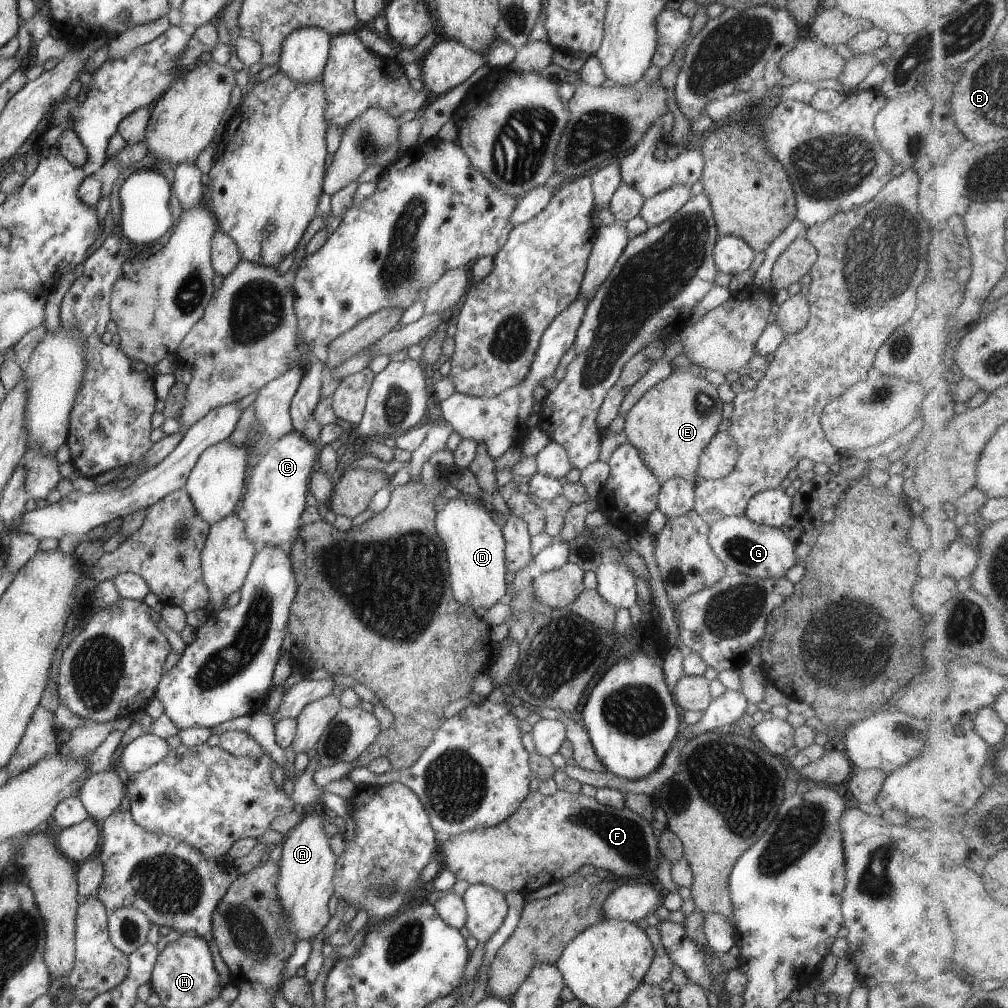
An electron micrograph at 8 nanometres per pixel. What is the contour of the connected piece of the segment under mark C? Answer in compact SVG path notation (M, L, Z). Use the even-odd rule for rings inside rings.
M291 430L275 443L263 446L263 456L249 468L244 482L244 494L238 508L245 510L247 516L242 521L246 540L260 552L264 547L281 547L287 556L298 540L302 530L302 513L306 508L308 482L316 467L319 447L310 444L297 432Z

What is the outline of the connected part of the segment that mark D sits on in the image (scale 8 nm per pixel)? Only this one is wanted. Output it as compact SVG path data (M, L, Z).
M460 494L438 508L434 522L446 551L452 600L471 612L477 608L487 611L498 604L508 588L505 583L504 539L491 519L490 510L471 496Z

